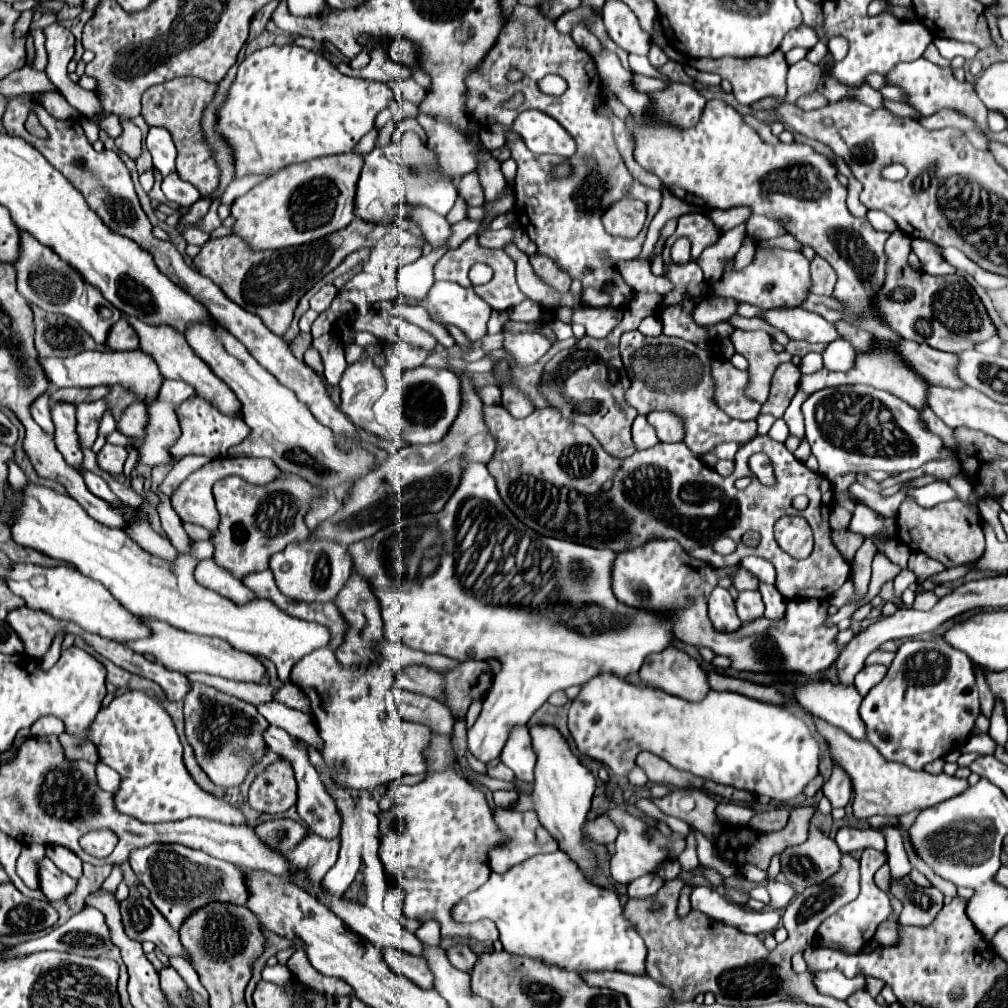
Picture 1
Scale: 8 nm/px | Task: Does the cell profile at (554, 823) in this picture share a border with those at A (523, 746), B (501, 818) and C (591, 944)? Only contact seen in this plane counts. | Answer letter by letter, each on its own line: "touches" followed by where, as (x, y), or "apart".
A: touches (534, 753)
B: touches (539, 822)
C: touches (575, 864)

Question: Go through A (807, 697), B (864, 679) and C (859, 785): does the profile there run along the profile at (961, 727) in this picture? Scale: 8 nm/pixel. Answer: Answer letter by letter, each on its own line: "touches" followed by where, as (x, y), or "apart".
A: touches (862, 719)
B: touches (877, 683)
C: touches (892, 759)

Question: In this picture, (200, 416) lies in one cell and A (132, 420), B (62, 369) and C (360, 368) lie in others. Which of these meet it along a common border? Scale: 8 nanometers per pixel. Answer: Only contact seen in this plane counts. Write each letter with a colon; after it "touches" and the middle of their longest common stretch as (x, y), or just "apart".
A: apart
B: apart
C: apart

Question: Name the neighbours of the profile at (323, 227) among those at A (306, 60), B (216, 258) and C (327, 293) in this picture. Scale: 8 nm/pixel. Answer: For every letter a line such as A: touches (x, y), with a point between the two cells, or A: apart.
A: touches (308, 160)
B: touches (292, 246)
C: apart

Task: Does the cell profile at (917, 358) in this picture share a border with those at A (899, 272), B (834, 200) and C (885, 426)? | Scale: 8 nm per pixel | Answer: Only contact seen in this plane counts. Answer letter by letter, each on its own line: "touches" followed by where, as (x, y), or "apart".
A: touches (930, 346)
B: touches (925, 379)
C: apart

